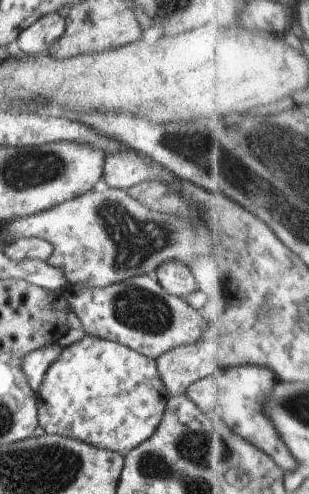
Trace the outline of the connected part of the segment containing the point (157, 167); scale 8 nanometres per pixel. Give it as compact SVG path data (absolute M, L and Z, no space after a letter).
M134 150L106 156L101 177L109 188L122 190L148 179L168 184L174 190L178 190L178 186L184 182L160 163L155 163L150 157L140 156Z

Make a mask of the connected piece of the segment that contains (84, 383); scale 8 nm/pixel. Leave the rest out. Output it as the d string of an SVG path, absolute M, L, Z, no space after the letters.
M86 333L58 353L46 369L35 399L39 425L46 433L90 443L125 457L154 434L169 397L155 359L119 342Z

